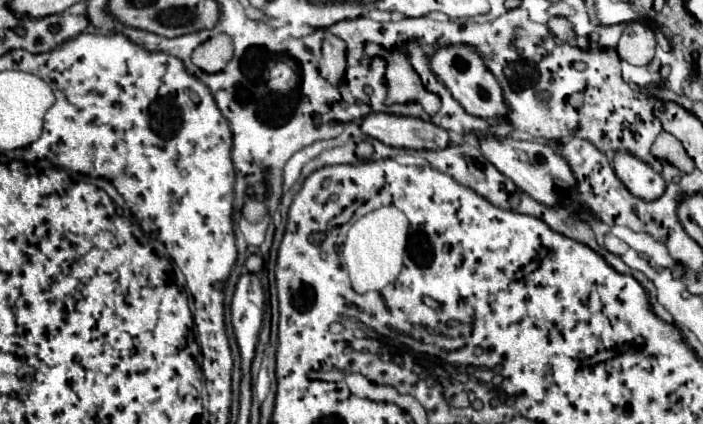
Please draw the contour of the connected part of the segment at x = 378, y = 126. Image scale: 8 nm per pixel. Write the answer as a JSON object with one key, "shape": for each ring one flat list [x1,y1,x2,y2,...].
{"shape":[[370,114,360,124,362,132,394,148,408,150,442,150,450,144,450,134,420,118,394,116,394,114]]}

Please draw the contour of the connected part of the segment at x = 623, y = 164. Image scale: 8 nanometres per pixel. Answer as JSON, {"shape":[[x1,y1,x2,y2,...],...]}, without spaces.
{"shape":[[618,152,614,156,614,172,634,196,646,202,660,198,666,190,664,178,632,154]]}

